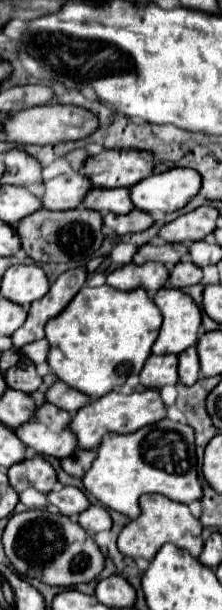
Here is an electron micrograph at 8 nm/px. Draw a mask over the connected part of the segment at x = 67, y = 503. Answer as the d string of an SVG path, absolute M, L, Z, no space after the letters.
M63 486L61 490L53 490L49 494L49 504L57 506L65 516L77 516L89 508L89 500L83 490L75 486Z

